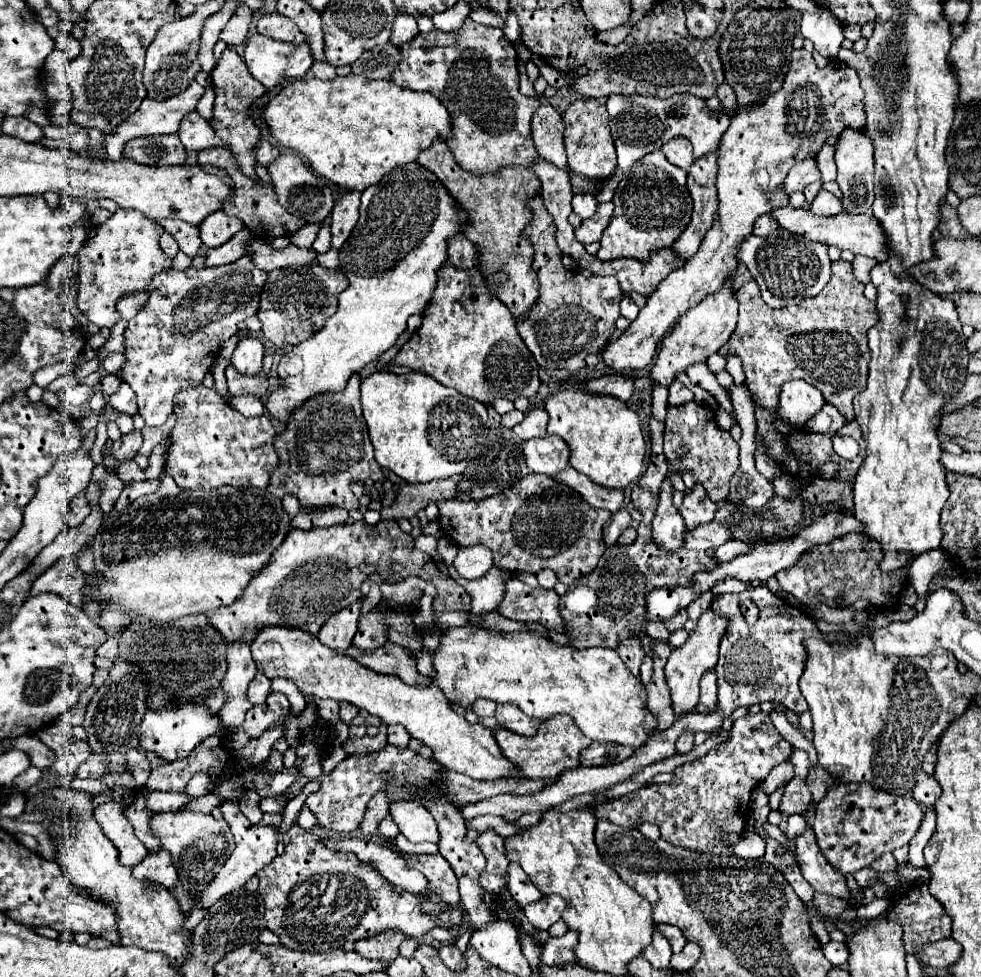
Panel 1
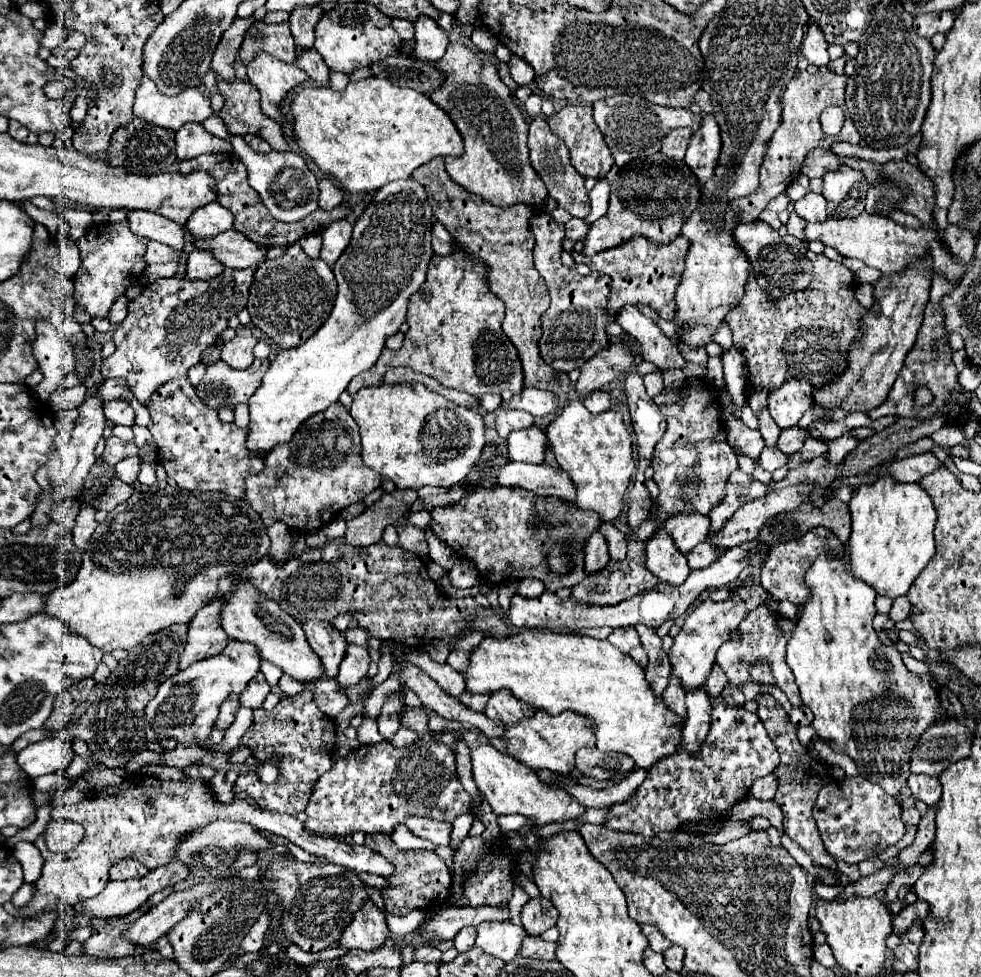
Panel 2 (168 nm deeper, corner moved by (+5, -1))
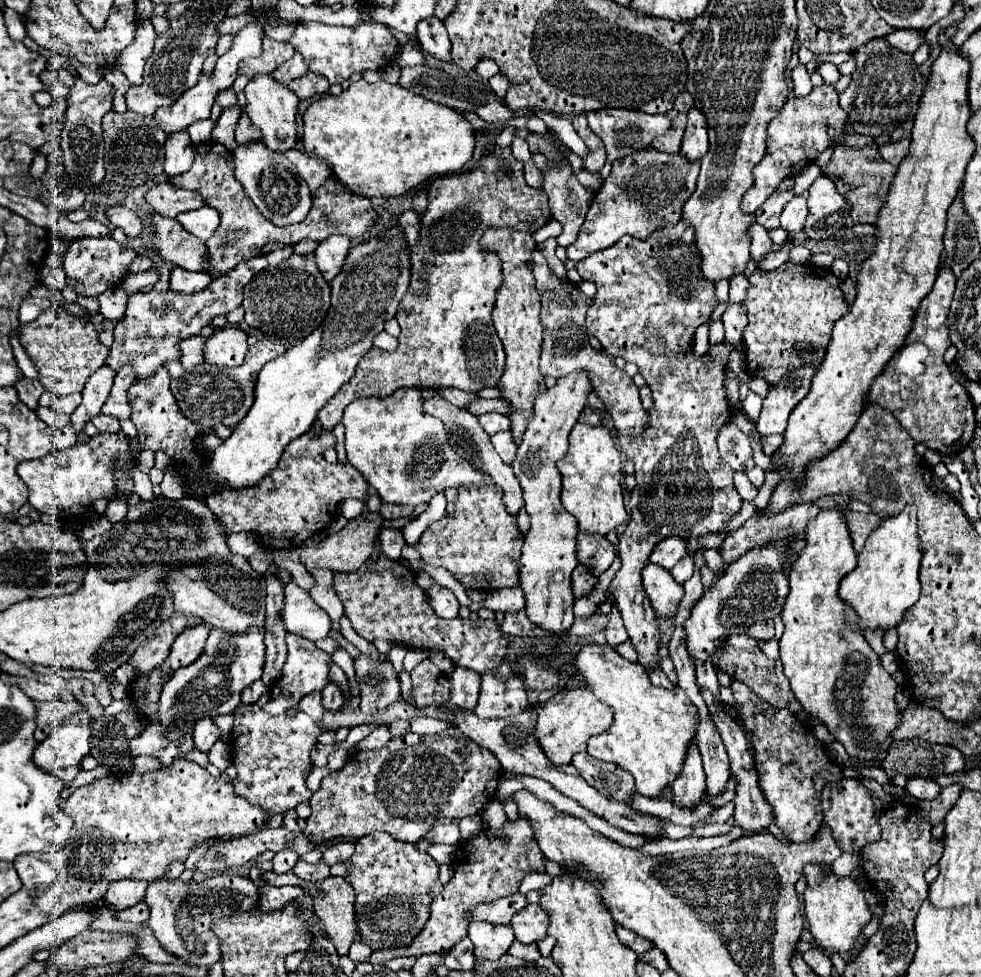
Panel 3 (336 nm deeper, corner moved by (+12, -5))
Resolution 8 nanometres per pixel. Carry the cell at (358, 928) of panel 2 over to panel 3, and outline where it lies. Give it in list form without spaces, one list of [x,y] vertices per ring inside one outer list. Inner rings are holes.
[[[328,876],[320,882],[304,882],[302,888],[310,892],[314,910],[324,922],[328,938],[334,942],[338,954],[344,956],[356,938],[352,886],[344,878]]]

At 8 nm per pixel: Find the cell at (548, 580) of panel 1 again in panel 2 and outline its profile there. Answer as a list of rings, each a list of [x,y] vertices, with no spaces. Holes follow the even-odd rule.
[[[531,578],[521,580],[519,588],[517,588],[517,594],[527,596],[527,598],[537,598],[543,592],[545,592],[545,584],[541,580],[531,580]]]

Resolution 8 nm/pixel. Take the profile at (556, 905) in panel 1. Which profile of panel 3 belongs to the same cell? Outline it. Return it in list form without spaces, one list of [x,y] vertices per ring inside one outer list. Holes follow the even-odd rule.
[[[528,904],[528,908],[520,910],[510,926],[514,928],[514,936],[522,944],[538,944],[546,938],[548,914],[538,904]]]

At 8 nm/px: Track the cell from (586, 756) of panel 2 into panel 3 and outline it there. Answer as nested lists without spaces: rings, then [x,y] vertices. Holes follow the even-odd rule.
[[[586,752],[576,754],[572,760],[572,766],[580,772],[580,776],[596,788],[602,796],[618,802],[630,802],[630,796],[634,794],[634,780],[628,772],[624,772],[616,764],[608,764],[602,760],[596,760],[588,756]]]

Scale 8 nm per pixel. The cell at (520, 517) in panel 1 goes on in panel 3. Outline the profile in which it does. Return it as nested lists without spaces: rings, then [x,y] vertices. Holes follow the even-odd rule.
[[[494,484],[460,486],[454,510],[438,522],[432,522],[416,544],[426,564],[446,568],[464,588],[496,590],[518,586],[518,560],[522,538],[514,516],[504,512],[502,492]]]

